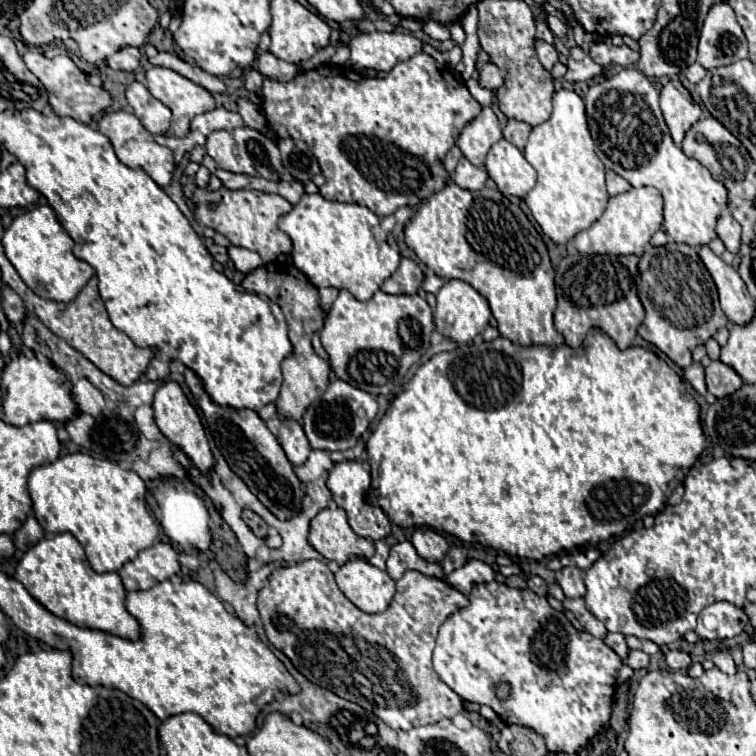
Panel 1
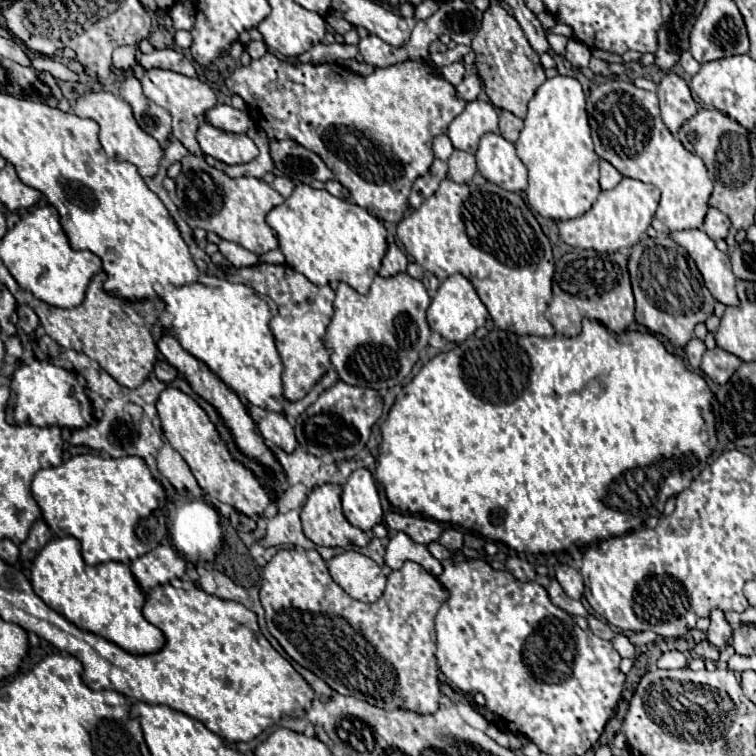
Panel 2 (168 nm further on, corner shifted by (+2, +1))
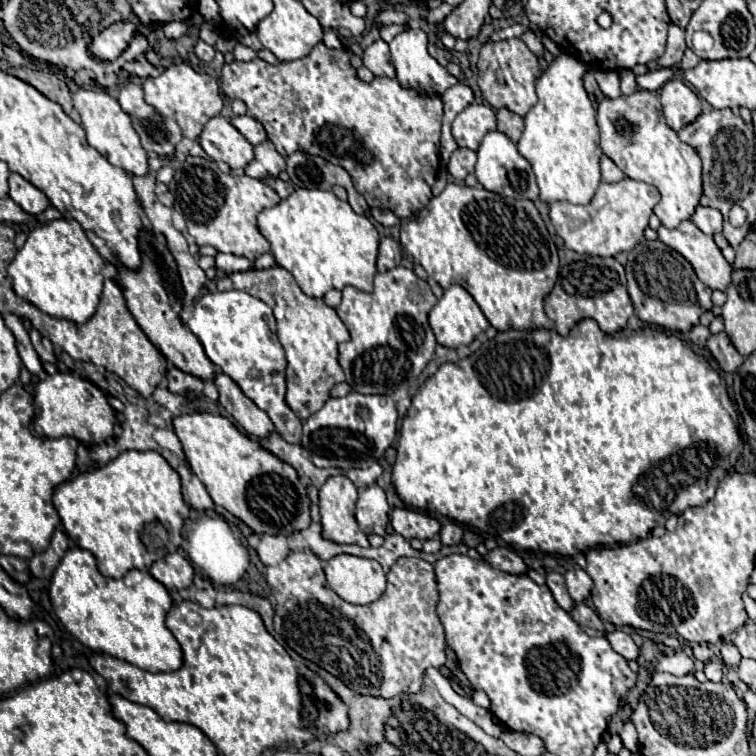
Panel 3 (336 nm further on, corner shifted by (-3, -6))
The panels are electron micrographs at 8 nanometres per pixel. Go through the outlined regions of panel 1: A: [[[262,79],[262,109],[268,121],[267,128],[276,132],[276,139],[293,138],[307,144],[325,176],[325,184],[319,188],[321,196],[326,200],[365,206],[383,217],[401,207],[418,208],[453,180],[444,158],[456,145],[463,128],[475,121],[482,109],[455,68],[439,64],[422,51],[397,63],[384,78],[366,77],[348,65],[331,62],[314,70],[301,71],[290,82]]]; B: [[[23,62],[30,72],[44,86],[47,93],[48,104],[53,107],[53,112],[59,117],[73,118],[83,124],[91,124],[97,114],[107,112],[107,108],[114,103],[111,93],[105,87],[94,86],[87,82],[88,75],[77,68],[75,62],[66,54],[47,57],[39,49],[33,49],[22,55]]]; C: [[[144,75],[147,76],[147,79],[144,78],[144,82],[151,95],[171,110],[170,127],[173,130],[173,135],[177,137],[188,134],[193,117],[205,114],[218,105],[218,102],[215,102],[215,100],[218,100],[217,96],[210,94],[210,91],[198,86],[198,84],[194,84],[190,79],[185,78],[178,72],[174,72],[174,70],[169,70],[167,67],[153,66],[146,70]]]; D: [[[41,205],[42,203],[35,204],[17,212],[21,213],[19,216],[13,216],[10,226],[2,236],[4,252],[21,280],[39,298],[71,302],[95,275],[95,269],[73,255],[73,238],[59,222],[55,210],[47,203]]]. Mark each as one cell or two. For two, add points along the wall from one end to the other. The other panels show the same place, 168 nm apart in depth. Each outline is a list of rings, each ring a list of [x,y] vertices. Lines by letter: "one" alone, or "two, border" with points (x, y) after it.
A: one
B: one
C: one
D: one

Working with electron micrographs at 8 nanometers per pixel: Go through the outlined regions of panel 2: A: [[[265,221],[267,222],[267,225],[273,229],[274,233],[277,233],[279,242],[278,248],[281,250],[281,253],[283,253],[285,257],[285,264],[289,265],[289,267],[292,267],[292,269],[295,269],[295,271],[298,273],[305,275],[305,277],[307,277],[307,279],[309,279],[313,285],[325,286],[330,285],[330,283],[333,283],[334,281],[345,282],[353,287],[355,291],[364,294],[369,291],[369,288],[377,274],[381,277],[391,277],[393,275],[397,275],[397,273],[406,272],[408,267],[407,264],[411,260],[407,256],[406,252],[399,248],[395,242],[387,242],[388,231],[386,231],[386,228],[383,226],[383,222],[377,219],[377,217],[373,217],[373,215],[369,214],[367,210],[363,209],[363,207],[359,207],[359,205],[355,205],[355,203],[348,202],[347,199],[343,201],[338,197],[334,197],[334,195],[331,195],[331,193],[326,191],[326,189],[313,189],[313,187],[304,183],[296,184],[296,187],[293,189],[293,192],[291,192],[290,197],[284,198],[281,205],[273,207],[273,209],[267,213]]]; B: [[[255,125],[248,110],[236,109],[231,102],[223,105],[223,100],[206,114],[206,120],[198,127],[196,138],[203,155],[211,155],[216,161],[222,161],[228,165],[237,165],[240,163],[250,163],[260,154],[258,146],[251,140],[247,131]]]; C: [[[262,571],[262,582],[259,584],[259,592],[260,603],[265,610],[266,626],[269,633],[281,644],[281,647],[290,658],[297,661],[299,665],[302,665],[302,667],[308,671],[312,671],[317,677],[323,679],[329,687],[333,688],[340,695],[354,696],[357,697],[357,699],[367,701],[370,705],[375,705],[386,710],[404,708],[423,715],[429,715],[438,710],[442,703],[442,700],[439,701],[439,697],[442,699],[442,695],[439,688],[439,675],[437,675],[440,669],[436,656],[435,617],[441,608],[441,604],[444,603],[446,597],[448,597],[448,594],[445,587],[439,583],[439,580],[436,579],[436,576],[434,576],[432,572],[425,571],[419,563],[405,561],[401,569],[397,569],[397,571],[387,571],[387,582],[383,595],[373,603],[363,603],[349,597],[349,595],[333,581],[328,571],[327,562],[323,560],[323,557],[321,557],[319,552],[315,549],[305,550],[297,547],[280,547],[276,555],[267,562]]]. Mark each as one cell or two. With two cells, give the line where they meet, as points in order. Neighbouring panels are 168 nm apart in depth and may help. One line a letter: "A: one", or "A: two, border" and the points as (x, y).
A: two, border (388, 243), (380, 260), (378, 273)
B: two, border (205, 121), (227, 131), (245, 134)
C: one

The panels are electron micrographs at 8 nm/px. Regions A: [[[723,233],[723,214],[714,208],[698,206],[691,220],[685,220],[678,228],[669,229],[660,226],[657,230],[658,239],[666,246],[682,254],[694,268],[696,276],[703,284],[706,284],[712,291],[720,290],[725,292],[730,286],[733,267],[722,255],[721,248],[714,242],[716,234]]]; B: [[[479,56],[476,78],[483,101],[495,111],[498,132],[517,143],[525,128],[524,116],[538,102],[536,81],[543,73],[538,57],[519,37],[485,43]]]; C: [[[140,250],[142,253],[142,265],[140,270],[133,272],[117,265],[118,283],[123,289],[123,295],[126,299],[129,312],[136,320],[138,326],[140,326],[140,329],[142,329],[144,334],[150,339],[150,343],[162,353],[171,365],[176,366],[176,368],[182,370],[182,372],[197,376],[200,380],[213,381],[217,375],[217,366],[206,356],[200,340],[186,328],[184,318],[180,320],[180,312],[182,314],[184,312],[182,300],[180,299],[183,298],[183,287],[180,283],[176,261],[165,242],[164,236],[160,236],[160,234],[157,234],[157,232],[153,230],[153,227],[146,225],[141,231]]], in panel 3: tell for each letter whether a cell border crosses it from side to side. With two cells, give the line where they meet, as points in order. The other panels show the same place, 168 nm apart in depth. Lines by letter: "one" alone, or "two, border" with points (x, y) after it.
A: two, border (691, 221), (707, 235), (713, 237)
B: two, border (495, 111), (500, 107), (505, 107), (523, 117)
C: one

